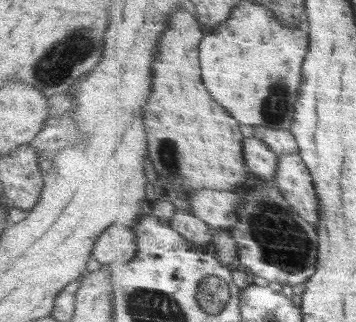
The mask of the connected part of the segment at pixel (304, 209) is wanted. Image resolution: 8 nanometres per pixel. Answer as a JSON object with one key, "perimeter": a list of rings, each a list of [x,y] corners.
{"perimeter":[[[281,156],[275,178],[274,184],[280,187],[299,215],[308,219],[317,228],[321,221],[319,194],[311,169],[302,156]]]}

